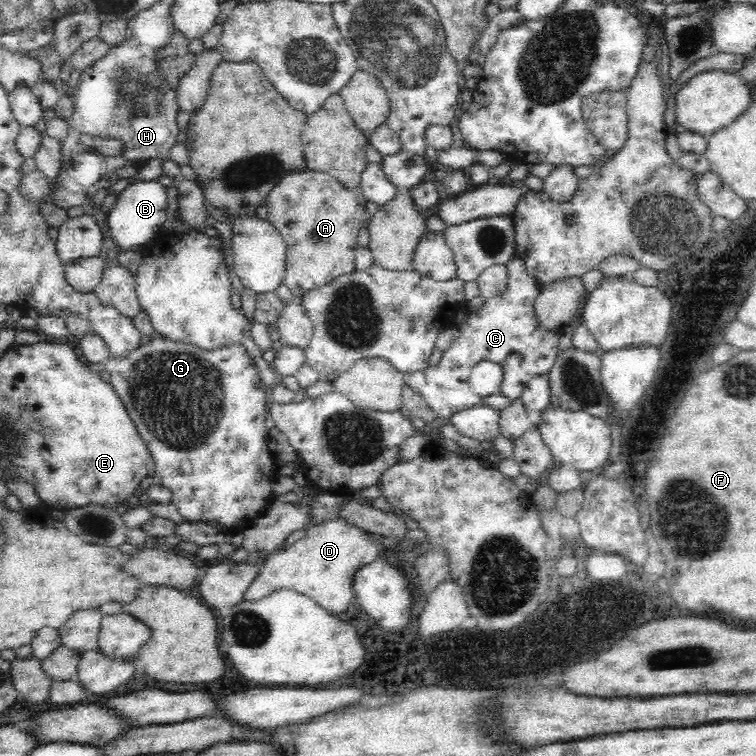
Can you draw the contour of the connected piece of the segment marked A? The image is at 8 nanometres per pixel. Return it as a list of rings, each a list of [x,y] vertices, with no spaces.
[[[308,168],[287,172],[268,191],[265,198],[267,219],[287,244],[284,279],[295,299],[304,293],[330,284],[343,274],[355,272],[356,238],[367,200],[359,187],[349,189],[336,177]]]

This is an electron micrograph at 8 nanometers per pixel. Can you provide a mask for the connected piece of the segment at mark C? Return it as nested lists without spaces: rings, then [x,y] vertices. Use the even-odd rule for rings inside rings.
[[[514,256],[507,262],[507,287],[498,296],[486,299],[478,310],[467,312],[456,325],[458,336],[450,340],[442,357],[436,364],[403,372],[403,381],[424,397],[437,419],[449,419],[456,412],[478,405],[490,405],[502,410],[511,400],[520,397],[526,383],[535,374],[548,373],[557,358],[557,344],[560,336],[580,324],[580,313],[570,322],[546,327],[536,315],[535,302],[543,291],[538,276],[529,272],[527,262]],[[490,359],[504,370],[504,390],[488,398],[473,393],[468,382],[468,373],[479,360]]]

